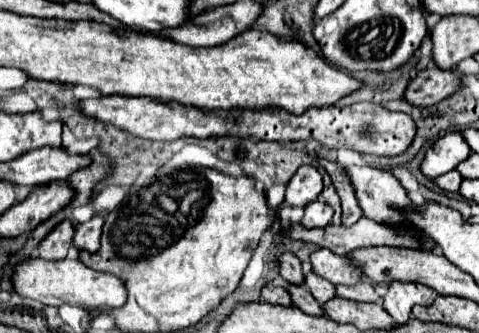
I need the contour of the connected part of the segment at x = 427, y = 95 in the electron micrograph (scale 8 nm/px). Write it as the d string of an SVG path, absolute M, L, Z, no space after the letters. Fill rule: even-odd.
M437 65L423 69L415 75L415 79L411 79L407 91L405 91L405 99L409 103L413 103L415 107L429 107L435 105L447 97L451 97L459 87L463 77L457 73L455 69L439 69Z

